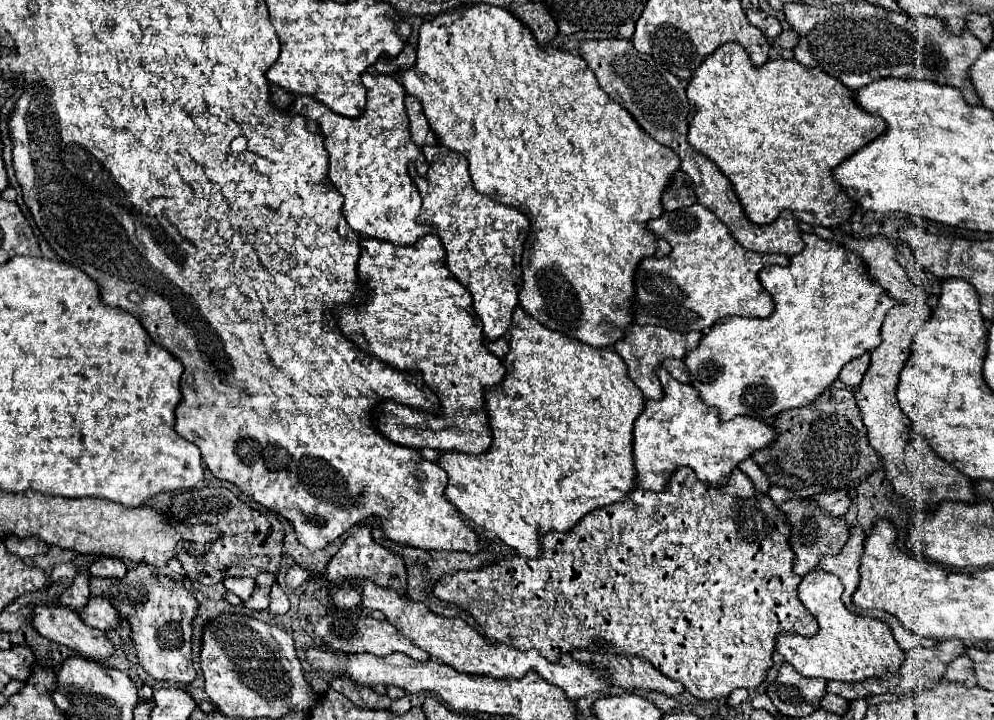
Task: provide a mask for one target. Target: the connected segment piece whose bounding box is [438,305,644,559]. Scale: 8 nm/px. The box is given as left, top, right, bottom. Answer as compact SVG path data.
M516 305L514 315L512 315L512 325L510 325L510 351L502 359L502 365L506 369L506 375L500 385L488 387L484 391L486 399L486 413L488 413L488 425L492 433L492 445L488 447L486 453L482 455L466 455L462 451L438 451L438 463L440 467L448 473L448 485L444 489L444 497L456 507L460 515L470 519L476 527L486 529L494 533L500 541L504 541L508 547L516 549L524 557L536 557L540 551L538 539L548 533L550 529L554 531L570 531L586 513L600 509L604 505L612 505L620 499L624 499L632 489L634 489L634 465L632 465L632 423L636 415L642 413L644 409L644 395L642 391L630 381L626 363L622 357L612 349L612 347L590 347L586 343L578 343L576 339L570 339L558 331L550 331L542 323L538 323L530 313L526 313L520 305Z

